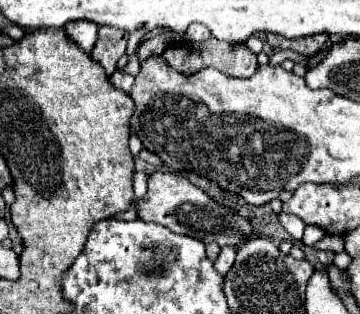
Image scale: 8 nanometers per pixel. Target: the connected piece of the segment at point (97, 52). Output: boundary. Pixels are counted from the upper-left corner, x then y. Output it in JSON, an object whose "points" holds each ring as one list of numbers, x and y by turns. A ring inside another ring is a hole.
{"points":[[99,27,97,43,95,43,95,47,93,47,93,51,89,55,97,63,101,63,101,67,105,69,107,75,111,75,115,71,115,65,117,65,119,57,127,49,127,39,129,39,129,35,123,33,123,29]]}

